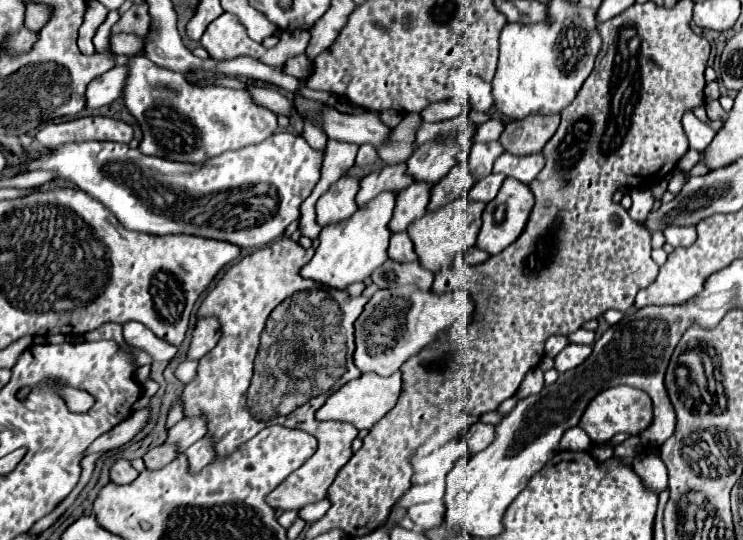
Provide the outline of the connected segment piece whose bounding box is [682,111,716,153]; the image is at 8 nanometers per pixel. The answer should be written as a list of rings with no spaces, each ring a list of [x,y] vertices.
[[[692,111],[684,113],[682,117],[682,127],[684,127],[684,133],[688,137],[688,143],[690,143],[690,149],[696,149],[696,151],[704,151],[710,141],[714,139],[716,131],[712,127],[708,127],[704,121],[696,119],[696,115]]]

